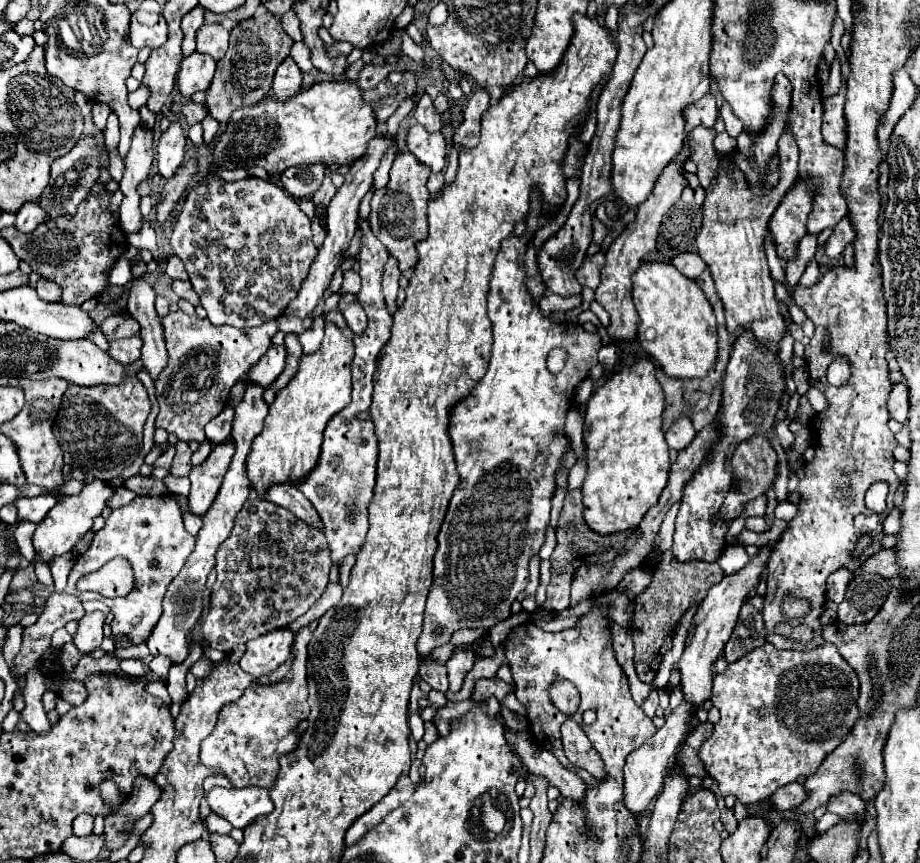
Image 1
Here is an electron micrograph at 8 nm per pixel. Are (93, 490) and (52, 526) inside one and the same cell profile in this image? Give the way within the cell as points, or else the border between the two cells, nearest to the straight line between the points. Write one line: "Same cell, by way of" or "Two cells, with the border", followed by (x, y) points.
Same cell, by way of (77, 516)

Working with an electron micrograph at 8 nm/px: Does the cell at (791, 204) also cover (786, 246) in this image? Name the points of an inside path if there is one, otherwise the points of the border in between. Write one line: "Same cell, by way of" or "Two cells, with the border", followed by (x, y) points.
Same cell, by way of (781, 216)

